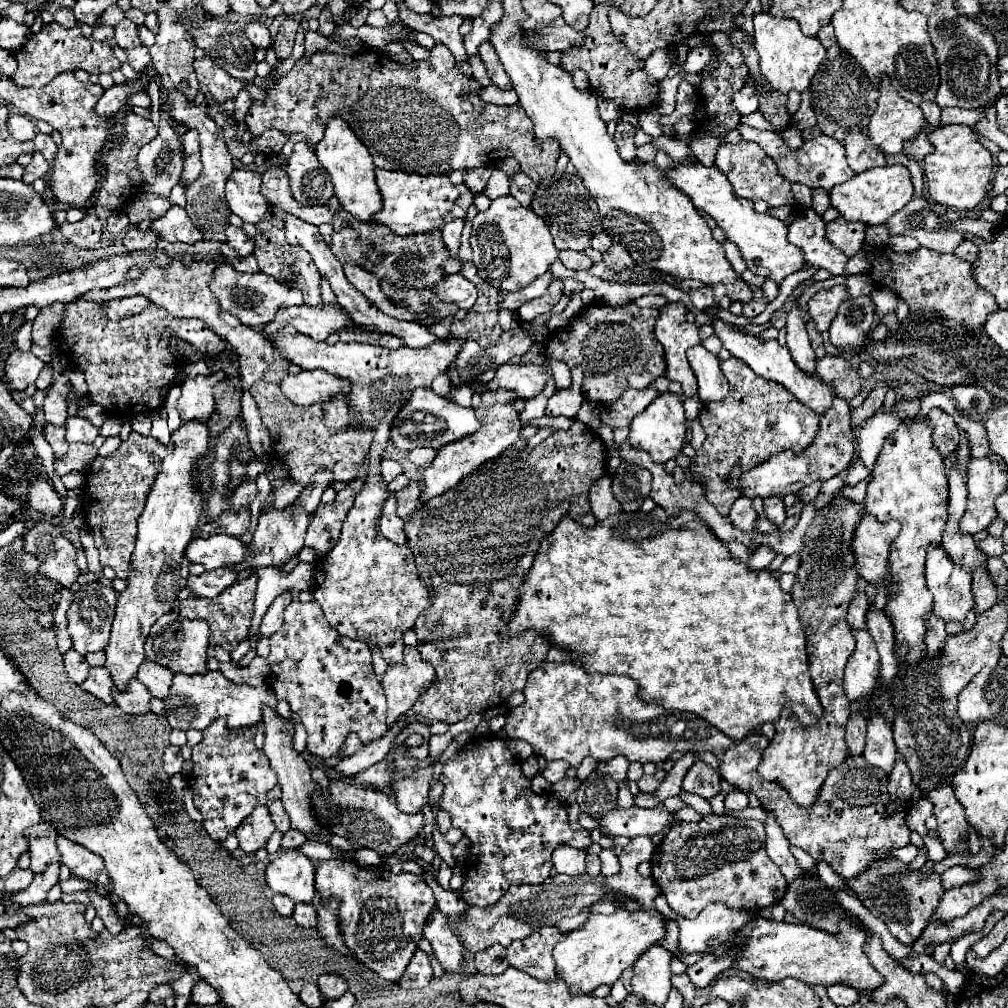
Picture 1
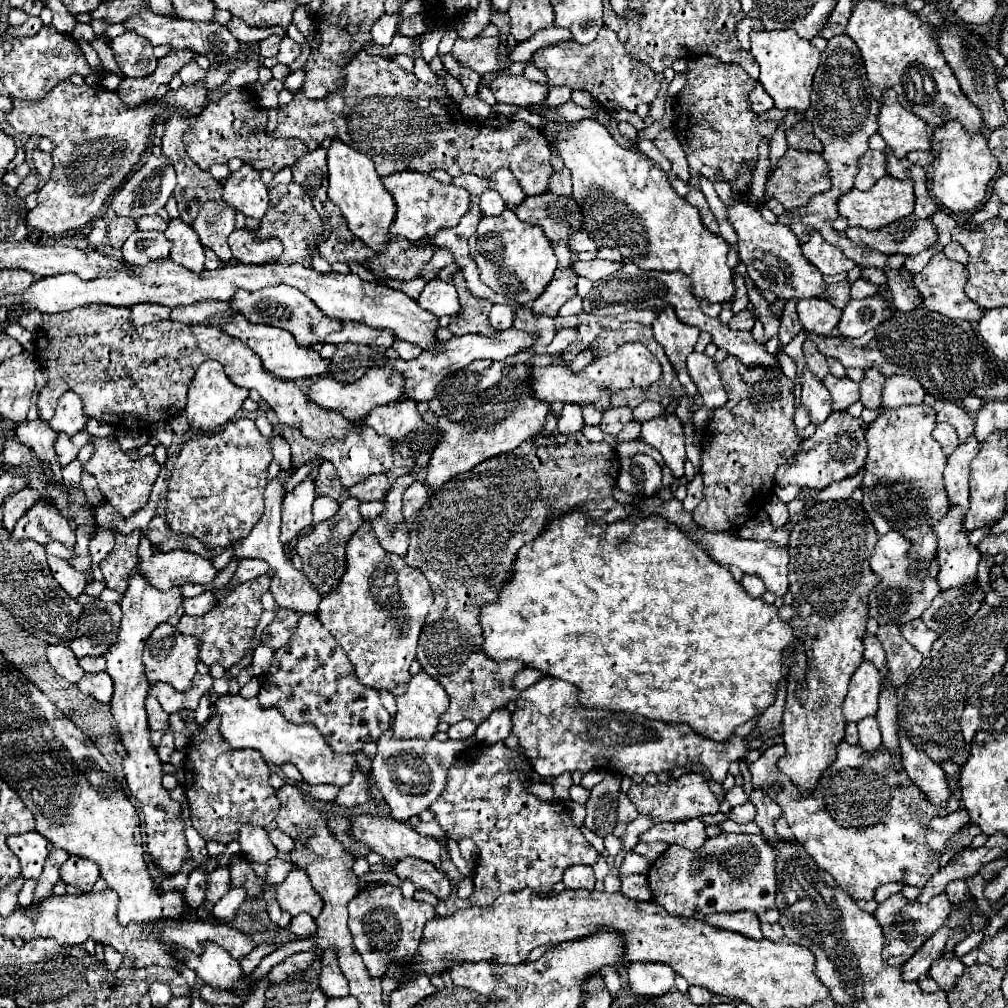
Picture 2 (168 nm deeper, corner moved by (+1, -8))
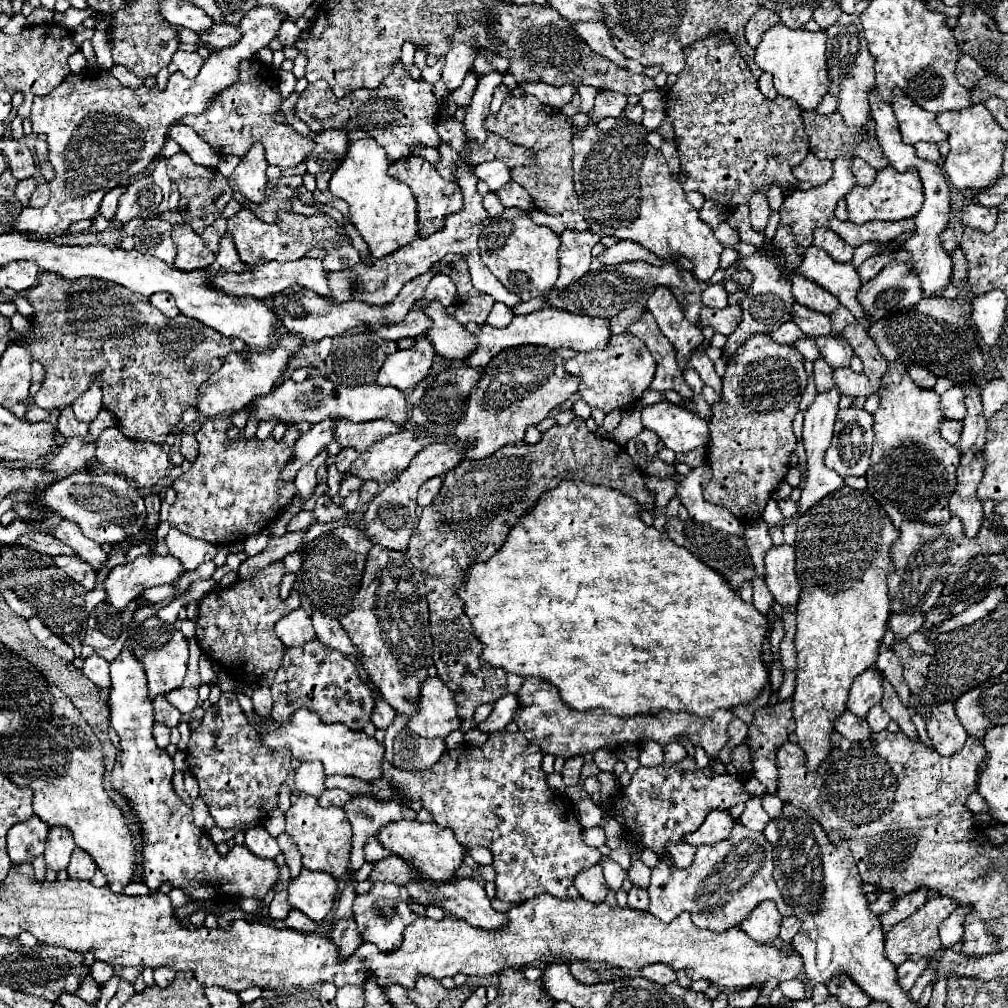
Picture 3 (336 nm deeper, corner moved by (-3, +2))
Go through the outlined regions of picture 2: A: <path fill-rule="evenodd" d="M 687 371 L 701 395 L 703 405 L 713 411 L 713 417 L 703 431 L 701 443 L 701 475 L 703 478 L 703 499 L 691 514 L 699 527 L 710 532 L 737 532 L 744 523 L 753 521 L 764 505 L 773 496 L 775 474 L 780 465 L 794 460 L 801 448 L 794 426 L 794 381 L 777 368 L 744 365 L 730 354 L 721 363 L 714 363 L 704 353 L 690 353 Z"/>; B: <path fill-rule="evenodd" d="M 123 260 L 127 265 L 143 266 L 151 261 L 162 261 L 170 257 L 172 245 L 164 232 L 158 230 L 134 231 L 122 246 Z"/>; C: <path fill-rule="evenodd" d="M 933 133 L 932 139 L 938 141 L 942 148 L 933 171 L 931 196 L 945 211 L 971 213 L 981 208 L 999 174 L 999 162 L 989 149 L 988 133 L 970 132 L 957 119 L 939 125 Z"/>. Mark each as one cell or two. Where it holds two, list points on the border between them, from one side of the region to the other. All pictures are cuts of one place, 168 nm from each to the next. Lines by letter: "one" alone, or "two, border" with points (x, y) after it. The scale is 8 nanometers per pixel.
A: two, border (717, 364), (719, 381), (725, 391), (726, 400), (714, 410)
B: one
C: one

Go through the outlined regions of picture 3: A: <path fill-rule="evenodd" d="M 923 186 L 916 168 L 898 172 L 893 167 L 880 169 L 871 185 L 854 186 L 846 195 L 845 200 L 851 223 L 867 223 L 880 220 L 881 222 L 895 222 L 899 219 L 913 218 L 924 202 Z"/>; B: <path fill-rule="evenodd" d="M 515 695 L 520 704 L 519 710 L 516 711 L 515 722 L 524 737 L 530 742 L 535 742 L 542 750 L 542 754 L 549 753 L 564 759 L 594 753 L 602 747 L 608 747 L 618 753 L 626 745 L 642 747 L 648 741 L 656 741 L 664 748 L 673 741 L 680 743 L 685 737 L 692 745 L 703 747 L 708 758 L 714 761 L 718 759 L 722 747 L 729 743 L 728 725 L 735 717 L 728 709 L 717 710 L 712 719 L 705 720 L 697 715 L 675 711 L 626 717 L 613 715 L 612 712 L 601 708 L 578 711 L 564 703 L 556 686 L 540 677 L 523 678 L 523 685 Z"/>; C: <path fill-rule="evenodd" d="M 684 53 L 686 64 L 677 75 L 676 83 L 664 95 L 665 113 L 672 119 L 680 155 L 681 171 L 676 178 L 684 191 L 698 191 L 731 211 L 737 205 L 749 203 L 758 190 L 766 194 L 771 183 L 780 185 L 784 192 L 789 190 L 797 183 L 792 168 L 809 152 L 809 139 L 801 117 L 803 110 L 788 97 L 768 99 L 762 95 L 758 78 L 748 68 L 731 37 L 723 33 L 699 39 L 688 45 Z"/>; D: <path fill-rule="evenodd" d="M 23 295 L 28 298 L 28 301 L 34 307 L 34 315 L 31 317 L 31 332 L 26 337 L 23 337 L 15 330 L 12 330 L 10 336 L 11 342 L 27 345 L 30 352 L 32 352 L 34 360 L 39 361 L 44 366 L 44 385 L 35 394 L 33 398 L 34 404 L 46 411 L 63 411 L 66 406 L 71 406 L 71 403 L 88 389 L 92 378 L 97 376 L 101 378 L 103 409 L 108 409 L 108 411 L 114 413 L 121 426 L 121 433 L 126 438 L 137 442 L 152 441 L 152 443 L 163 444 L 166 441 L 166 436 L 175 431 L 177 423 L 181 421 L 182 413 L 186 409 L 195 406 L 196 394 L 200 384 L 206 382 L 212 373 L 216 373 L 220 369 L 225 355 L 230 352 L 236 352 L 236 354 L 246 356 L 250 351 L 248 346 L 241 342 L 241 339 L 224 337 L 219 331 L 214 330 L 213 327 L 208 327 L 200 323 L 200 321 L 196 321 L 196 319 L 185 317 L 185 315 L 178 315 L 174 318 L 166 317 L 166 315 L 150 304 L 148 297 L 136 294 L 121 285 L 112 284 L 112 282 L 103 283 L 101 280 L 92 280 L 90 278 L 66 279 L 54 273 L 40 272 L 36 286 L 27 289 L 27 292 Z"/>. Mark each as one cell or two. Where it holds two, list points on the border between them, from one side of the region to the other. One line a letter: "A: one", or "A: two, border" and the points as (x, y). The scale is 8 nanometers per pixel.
A: one
B: one
C: one
D: one

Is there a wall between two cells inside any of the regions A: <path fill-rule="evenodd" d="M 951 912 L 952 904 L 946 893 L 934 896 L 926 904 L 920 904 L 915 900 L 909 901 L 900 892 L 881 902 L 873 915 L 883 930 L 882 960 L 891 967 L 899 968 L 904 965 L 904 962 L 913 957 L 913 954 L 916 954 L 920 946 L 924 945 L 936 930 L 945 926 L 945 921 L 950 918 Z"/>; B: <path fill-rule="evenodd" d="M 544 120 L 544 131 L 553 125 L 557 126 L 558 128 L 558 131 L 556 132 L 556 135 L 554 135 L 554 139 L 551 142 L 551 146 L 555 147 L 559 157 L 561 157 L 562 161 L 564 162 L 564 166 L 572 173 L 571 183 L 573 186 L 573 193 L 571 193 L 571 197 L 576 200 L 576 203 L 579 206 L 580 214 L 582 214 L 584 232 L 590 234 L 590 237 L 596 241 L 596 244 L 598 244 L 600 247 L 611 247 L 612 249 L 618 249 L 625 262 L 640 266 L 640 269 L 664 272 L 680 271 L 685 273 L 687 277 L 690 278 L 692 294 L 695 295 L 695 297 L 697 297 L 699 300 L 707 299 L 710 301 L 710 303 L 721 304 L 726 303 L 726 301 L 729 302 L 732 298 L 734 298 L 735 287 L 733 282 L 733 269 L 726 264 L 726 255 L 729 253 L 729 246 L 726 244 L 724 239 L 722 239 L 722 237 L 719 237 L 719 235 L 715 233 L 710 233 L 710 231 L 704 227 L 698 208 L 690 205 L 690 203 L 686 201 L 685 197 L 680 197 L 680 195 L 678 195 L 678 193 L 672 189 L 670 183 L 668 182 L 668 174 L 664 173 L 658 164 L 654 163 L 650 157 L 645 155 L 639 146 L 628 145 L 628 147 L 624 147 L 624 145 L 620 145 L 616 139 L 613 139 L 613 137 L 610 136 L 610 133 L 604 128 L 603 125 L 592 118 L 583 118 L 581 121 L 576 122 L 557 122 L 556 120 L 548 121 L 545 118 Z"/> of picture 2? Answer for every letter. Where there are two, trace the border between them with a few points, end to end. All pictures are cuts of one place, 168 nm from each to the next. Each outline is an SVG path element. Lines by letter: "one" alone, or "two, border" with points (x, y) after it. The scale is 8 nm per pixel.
A: one
B: one

